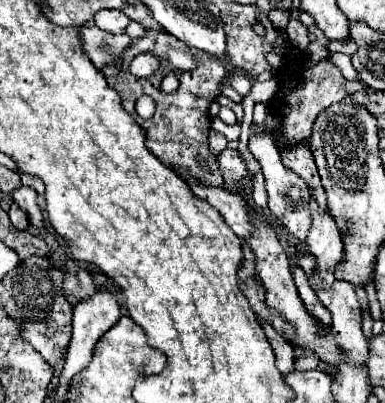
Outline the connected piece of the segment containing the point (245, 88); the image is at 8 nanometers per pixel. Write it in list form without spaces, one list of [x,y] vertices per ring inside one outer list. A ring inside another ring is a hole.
[[[230,72],[230,74],[226,76],[226,82],[228,82],[238,94],[242,94],[242,96],[246,96],[246,94],[252,90],[250,78],[248,78],[248,76],[242,76],[242,74],[236,74],[236,72]]]

